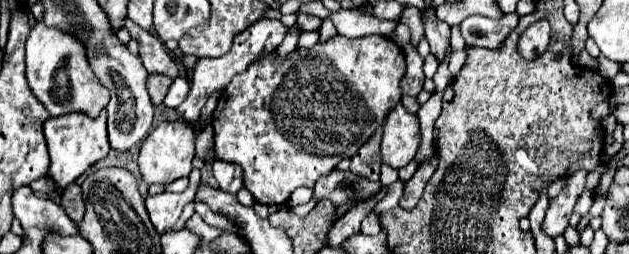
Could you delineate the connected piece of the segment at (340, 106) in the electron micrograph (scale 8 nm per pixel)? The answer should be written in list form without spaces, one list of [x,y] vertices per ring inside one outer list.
[[[336,35],[326,43],[316,43],[312,49],[296,49],[286,59],[278,59],[276,55],[264,57],[264,61],[256,61],[256,65],[250,65],[248,71],[236,75],[230,81],[230,85],[224,89],[224,93],[218,101],[218,107],[214,111],[214,121],[212,121],[212,127],[214,127],[214,159],[240,165],[244,171],[244,187],[254,195],[254,199],[258,203],[262,203],[262,205],[286,203],[294,189],[314,187],[314,183],[318,181],[320,175],[330,173],[342,159],[350,159],[376,133],[376,129],[384,123],[386,115],[394,109],[396,103],[400,103],[400,97],[402,97],[400,81],[402,81],[404,73],[406,73],[406,61],[404,61],[402,49],[390,37],[382,37],[382,35],[368,35],[368,37],[360,37],[360,39],[348,39],[348,37]]]

